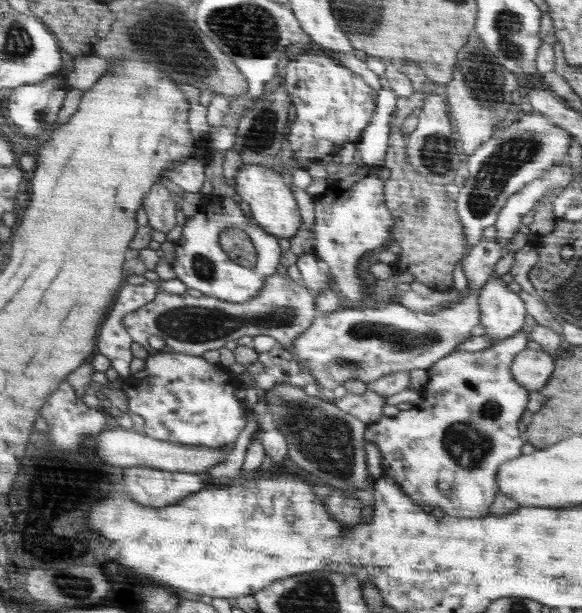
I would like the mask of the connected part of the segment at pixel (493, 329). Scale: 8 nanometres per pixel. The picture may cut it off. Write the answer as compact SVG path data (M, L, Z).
M502 276L490 278L482 288L480 306L480 326L484 326L485 336L497 342L520 332L526 322L526 310L521 297L509 290Z

